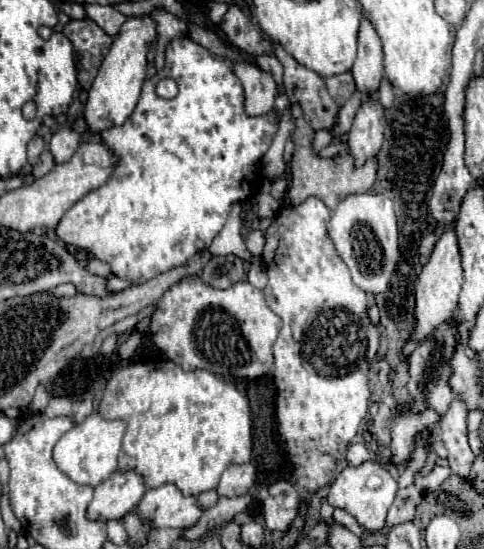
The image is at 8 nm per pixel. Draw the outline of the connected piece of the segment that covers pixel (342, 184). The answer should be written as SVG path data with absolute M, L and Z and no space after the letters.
M289 104L287 108L289 108L289 112L295 120L295 130L293 130L295 154L293 154L293 160L291 160L293 180L291 180L291 186L289 186L289 192L287 192L287 198L293 206L305 202L309 196L315 196L315 198L323 200L329 210L333 210L337 206L337 202L343 200L347 194L361 194L361 192L369 192L373 188L375 178L377 178L377 160L375 158L367 160L367 164L361 166L361 168L353 166L353 158L349 154L335 156L335 158L325 158L325 160L319 158L311 148L313 128L303 120L301 106L299 104Z

